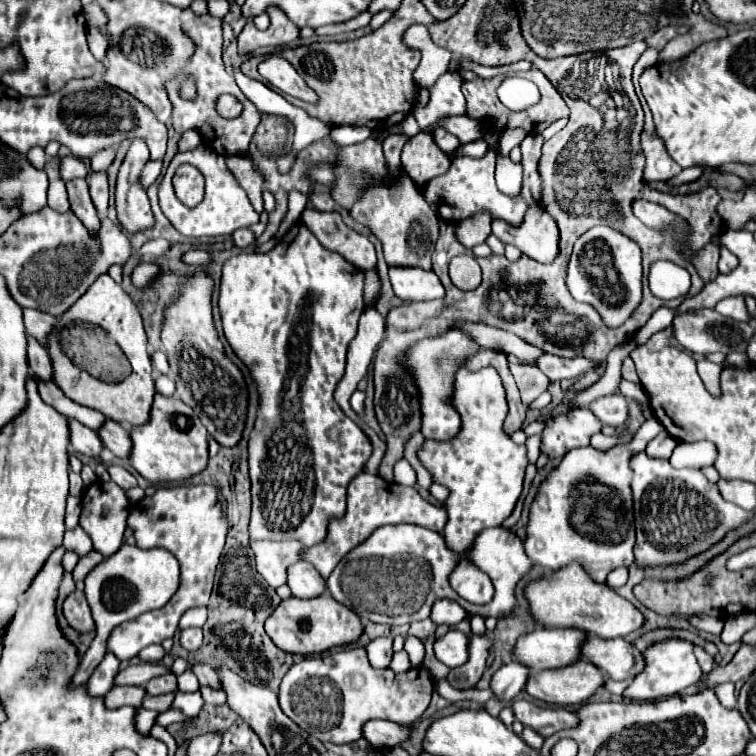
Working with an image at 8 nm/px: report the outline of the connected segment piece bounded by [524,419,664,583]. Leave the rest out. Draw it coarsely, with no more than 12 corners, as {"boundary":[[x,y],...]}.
{"boundary":[[664,427],[562,457],[538,485],[524,549],[598,583],[634,563],[630,461]]}

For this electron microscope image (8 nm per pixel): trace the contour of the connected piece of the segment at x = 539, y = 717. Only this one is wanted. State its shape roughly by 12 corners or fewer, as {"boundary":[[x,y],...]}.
{"boundary":[[516,699],[514,717],[542,737],[578,719],[566,707],[538,707]]}

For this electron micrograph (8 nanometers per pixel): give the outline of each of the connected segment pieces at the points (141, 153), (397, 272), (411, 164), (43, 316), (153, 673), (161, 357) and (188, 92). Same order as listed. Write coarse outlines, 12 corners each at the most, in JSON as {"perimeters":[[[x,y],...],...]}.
{"perimeters":[[[132,139],[116,179],[120,225],[138,233],[154,223],[138,175],[148,163],[144,139]],[[390,267],[394,293],[402,301],[446,295],[434,271]],[[440,149],[426,157],[402,157],[402,167],[418,187],[444,175],[451,165]],[[24,309],[26,333],[44,341],[56,317]],[[152,663],[130,665],[114,677],[114,685],[144,685],[170,673]],[[164,352],[150,355],[155,377],[160,371],[169,372],[169,362]],[[186,77],[180,85],[180,97],[196,99],[196,81]]]}

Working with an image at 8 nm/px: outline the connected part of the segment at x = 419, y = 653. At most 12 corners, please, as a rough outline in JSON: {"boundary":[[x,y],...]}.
{"boundary":[[406,637],[404,651],[412,667],[422,663],[424,645],[416,637]]}

